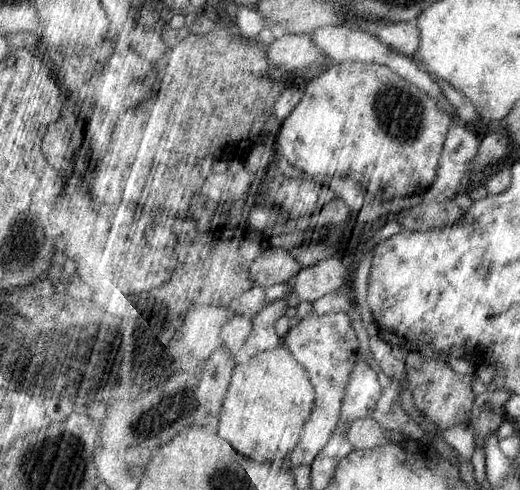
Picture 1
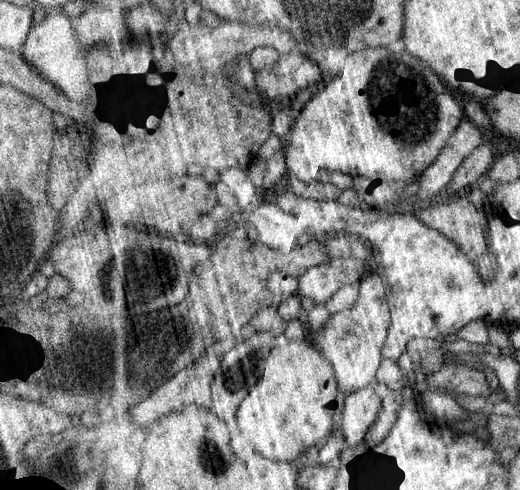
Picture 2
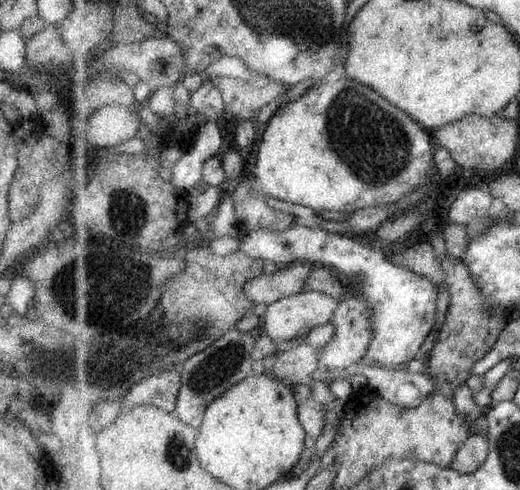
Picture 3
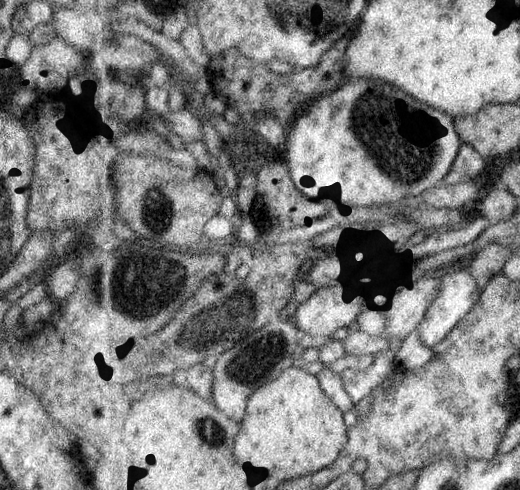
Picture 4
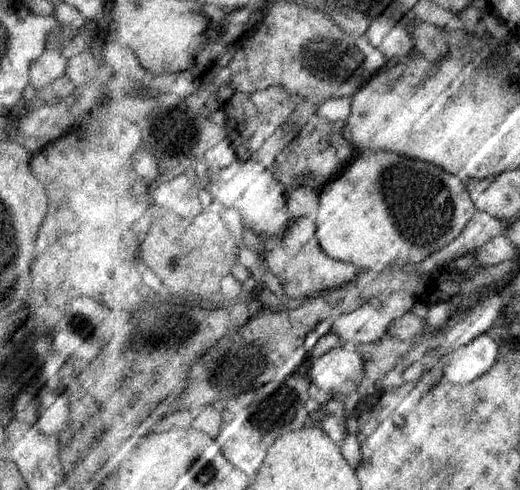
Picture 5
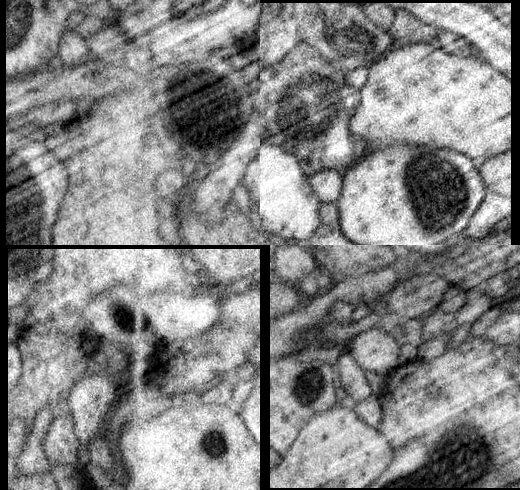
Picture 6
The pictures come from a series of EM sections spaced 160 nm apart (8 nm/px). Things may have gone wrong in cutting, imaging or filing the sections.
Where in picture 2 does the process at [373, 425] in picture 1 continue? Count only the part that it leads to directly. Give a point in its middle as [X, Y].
[361, 410]

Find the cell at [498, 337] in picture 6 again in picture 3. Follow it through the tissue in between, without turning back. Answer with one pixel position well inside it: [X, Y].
[404, 303]

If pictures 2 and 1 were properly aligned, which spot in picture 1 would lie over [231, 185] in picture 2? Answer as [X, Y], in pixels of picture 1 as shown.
[231, 170]

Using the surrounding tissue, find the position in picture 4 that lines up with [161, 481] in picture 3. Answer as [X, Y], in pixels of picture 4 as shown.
[191, 473]

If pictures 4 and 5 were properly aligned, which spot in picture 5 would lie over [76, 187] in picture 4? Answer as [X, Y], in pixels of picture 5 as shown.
[88, 230]

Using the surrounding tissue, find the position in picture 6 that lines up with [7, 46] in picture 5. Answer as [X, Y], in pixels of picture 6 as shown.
[32, 20]

